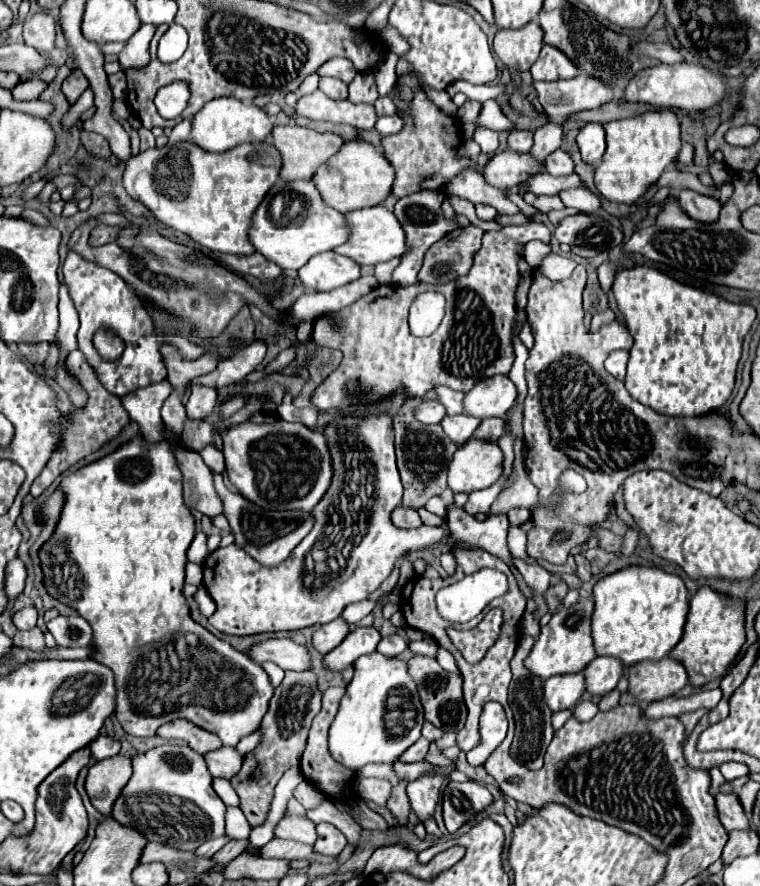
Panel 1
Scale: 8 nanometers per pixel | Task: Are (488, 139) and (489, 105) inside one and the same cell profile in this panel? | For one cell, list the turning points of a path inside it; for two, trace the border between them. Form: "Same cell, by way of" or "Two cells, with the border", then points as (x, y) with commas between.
Two cells, with the border (473, 140), (474, 134), (476, 133), (476, 130), (478, 128), (487, 128), (488, 130), (495, 130), (499, 133)

